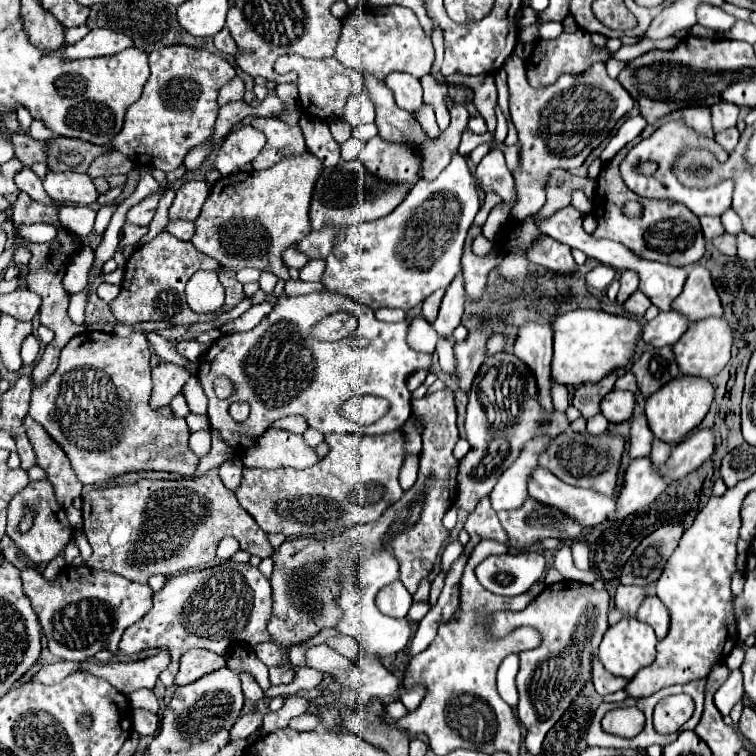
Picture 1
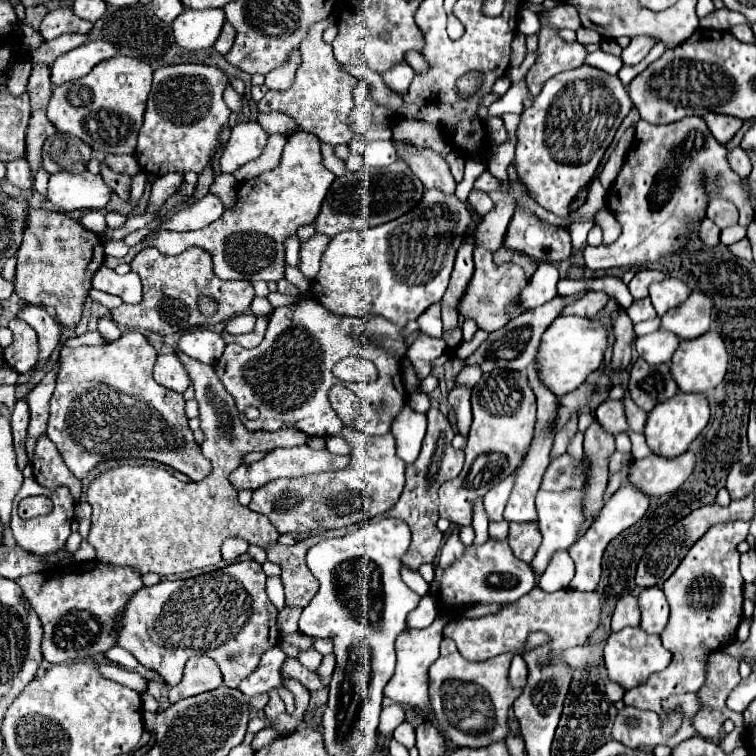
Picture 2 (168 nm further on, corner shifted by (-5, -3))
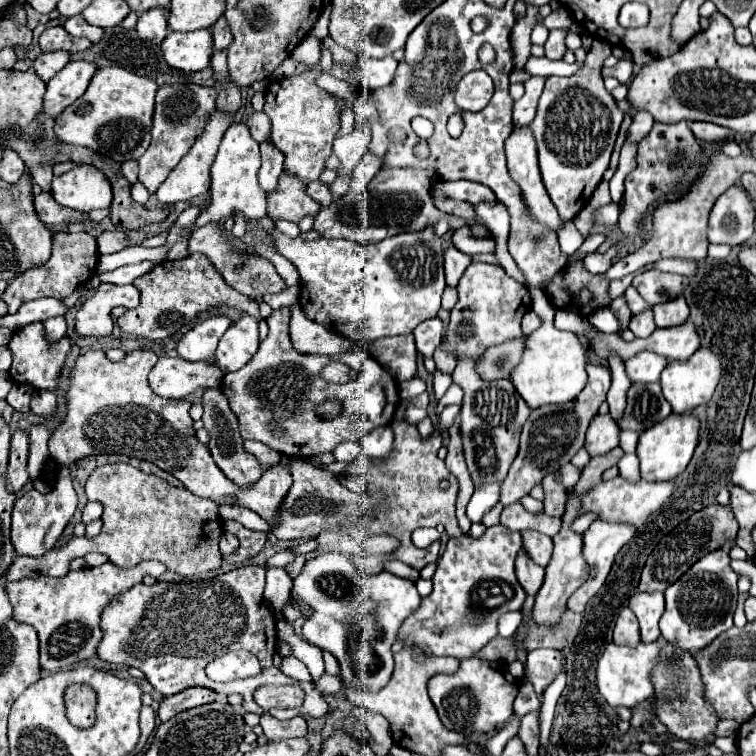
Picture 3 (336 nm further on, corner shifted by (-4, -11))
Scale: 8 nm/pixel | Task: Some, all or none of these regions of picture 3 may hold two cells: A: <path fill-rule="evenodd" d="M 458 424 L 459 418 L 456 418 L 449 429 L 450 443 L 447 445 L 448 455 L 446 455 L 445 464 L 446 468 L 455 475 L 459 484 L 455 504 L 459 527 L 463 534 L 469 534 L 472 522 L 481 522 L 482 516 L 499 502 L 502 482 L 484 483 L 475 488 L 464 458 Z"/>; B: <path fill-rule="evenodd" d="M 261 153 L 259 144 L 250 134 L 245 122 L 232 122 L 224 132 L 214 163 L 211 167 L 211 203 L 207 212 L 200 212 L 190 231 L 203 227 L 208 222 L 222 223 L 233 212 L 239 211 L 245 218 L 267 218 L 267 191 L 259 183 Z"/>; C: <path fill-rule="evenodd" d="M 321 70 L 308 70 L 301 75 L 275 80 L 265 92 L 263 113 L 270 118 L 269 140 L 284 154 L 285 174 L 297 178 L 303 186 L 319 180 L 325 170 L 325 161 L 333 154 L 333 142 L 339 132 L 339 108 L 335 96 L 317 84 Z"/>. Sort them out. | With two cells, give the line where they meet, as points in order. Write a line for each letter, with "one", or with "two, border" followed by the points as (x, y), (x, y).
A: two, border (475, 488), (469, 498), (465, 511), (467, 518), (471, 522)
B: one
C: one

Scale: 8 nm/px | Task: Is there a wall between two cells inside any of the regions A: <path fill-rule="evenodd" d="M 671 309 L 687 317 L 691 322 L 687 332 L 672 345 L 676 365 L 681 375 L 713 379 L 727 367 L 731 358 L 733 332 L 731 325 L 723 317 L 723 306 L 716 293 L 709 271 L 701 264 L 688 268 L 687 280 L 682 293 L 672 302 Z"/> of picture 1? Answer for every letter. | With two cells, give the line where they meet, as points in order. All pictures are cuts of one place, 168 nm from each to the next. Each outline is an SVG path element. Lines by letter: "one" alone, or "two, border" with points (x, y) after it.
A: two, border (722, 317), (710, 316), (691, 323)

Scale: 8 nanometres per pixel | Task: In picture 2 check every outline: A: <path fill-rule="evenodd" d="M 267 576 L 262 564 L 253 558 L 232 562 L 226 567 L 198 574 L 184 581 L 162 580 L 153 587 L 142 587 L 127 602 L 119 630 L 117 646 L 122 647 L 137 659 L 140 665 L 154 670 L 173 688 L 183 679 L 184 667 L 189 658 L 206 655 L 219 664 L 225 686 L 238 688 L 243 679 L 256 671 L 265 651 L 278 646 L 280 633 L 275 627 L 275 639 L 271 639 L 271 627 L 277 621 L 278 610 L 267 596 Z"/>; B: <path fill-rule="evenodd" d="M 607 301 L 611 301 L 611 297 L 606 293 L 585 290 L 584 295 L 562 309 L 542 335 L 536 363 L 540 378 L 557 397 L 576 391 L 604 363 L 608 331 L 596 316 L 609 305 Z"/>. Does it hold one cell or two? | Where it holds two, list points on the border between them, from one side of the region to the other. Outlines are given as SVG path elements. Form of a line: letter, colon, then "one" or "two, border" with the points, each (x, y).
A: one
B: two, border (560, 316), (580, 315), (590, 318), (596, 317)

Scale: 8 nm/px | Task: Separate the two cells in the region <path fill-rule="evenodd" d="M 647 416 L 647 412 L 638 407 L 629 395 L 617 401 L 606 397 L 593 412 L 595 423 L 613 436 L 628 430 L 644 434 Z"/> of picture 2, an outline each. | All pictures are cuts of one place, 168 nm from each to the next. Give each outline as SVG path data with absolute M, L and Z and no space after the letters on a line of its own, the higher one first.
M626 395L622 401L625 406L630 430L644 434L648 416L647 412L643 411L641 407L638 407L638 405L630 399L629 395Z
M606 397L597 409L593 412L595 423L600 424L604 431L608 431L610 435L627 432L630 430L627 421L627 414L622 400L613 400Z

